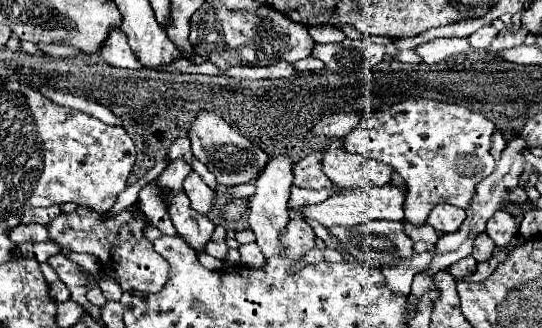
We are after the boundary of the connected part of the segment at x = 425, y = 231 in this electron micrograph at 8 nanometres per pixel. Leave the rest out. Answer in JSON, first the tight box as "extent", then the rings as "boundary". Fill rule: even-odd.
{"extent":[401,220,439,244],"boundary":[[[401,220],[401,222],[405,224],[405,232],[407,232],[407,236],[411,236],[415,242],[417,242],[417,240],[423,240],[423,242],[431,242],[431,244],[435,244],[435,242],[439,240],[439,234],[437,234],[431,226],[427,226],[427,224],[413,226],[413,224],[407,222],[407,220]]]}

